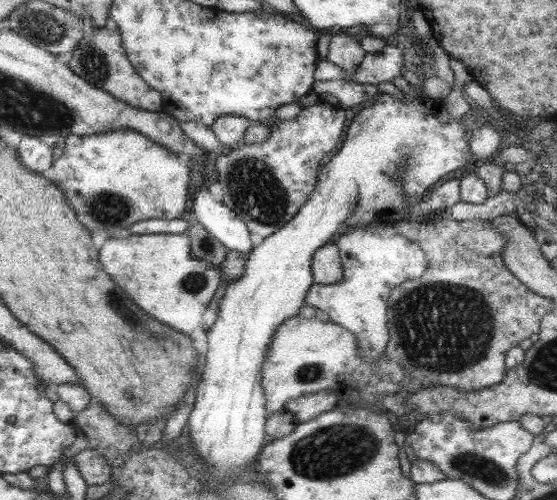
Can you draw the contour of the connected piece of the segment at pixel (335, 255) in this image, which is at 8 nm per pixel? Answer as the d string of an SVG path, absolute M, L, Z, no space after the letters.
M328 243L316 251L312 261L312 273L315 284L329 285L341 281L344 277L344 266L336 244Z

